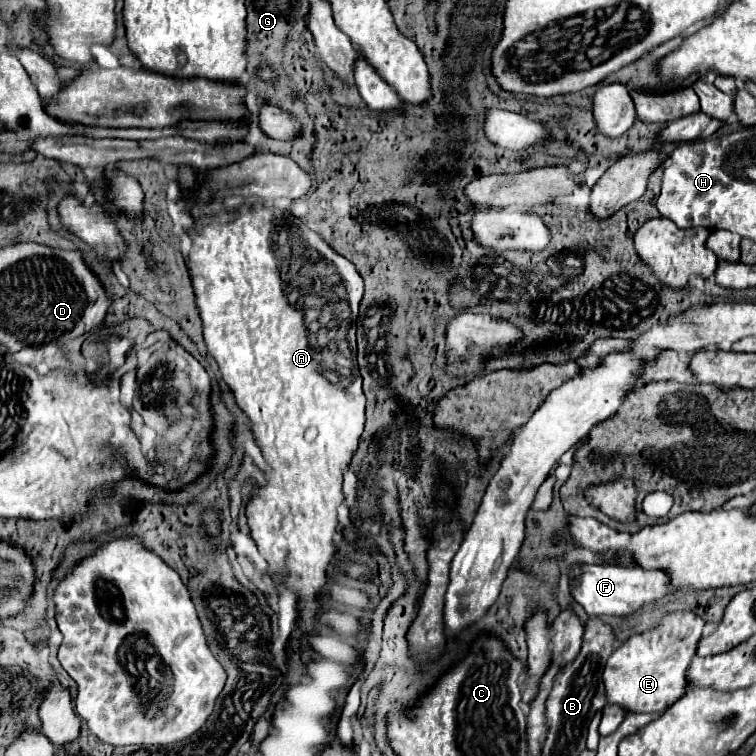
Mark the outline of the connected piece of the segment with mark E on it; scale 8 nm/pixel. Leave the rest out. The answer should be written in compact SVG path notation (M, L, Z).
M673 612L663 618L659 628L631 636L609 658L603 682L607 688L607 700L625 706L632 713L651 713L665 710L675 704L687 690L687 668L697 652L705 620L693 612Z

